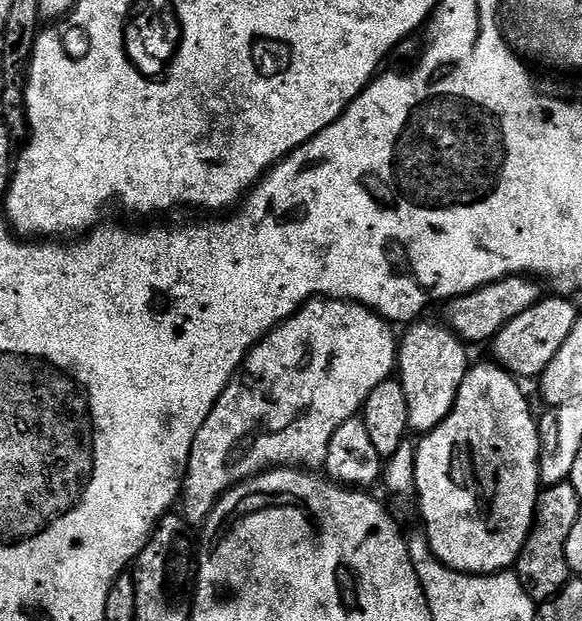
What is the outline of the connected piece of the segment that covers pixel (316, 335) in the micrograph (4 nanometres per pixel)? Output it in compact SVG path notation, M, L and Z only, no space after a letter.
M317 297L309 299L300 310L295 311L285 323L274 328L268 336L257 343L252 348L252 352L244 360L236 376L226 385L222 397L210 409L210 417L206 417L206 425L198 429L198 437L194 437L194 445L190 449L190 461L188 462L188 471L184 475L184 485L182 488L182 514L189 524L202 525L208 520L210 512L216 508L216 503L225 491L231 491L240 483L245 483L247 479L252 479L256 475L262 475L269 469L277 467L295 467L297 469L320 469L323 468L326 461L326 453L330 449L330 437L334 437L334 432L341 425L346 425L346 421L357 418L361 414L366 397L382 381L393 378L394 372L398 367L398 335L395 335L393 324L387 319L371 311L369 307L361 307L358 303L350 303L342 299L329 299L327 297Z

